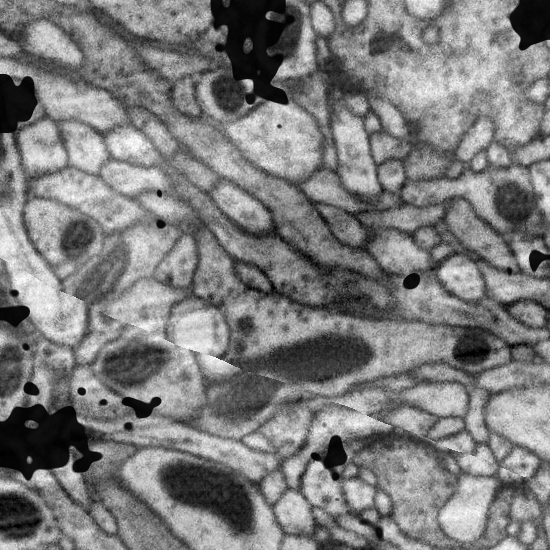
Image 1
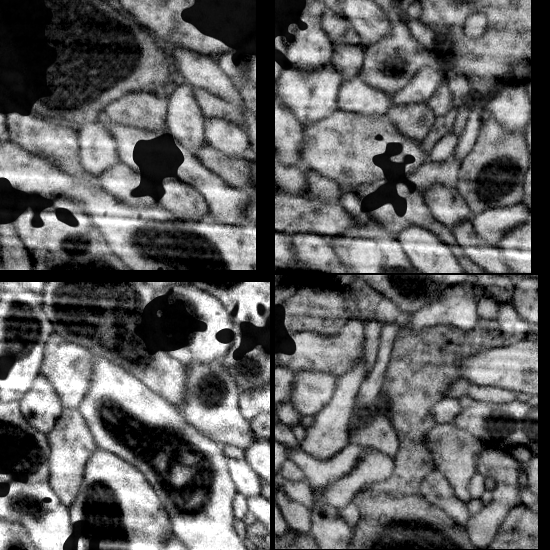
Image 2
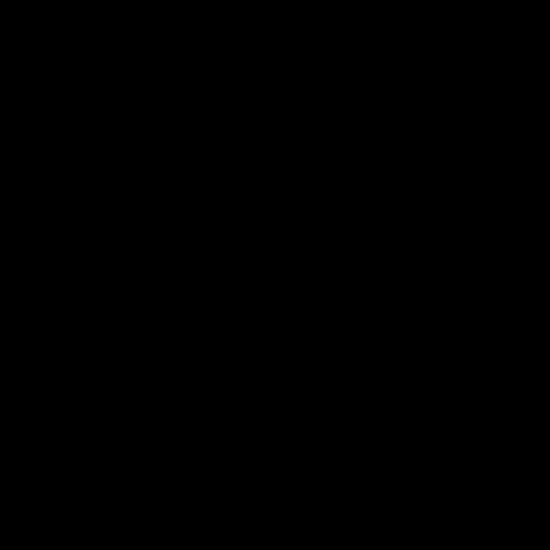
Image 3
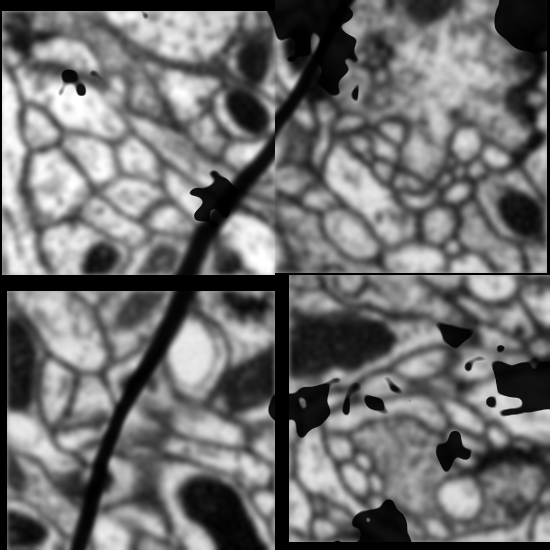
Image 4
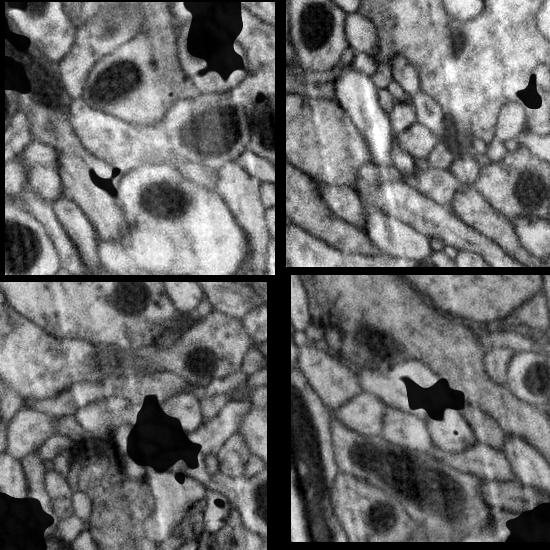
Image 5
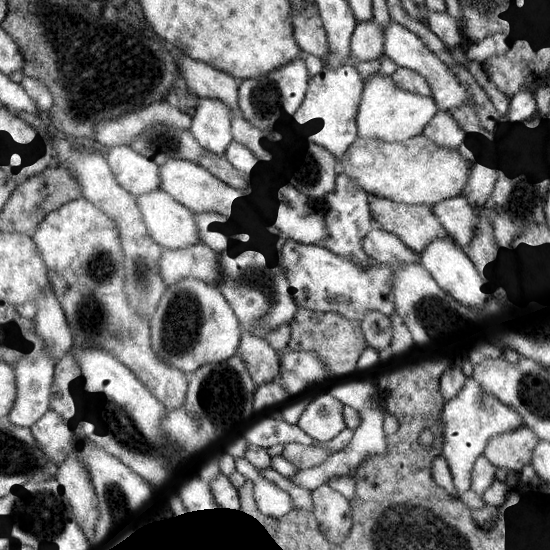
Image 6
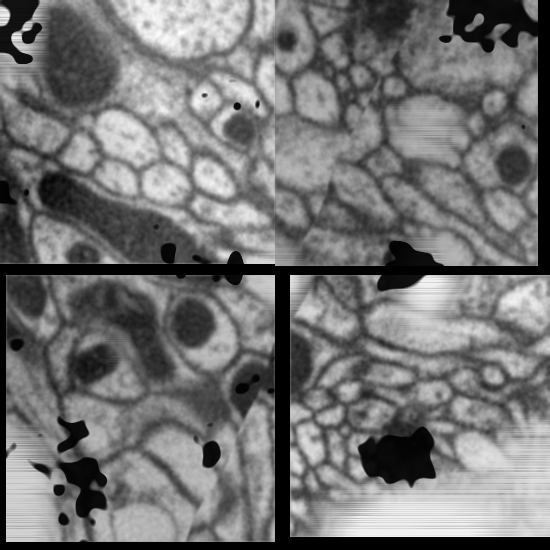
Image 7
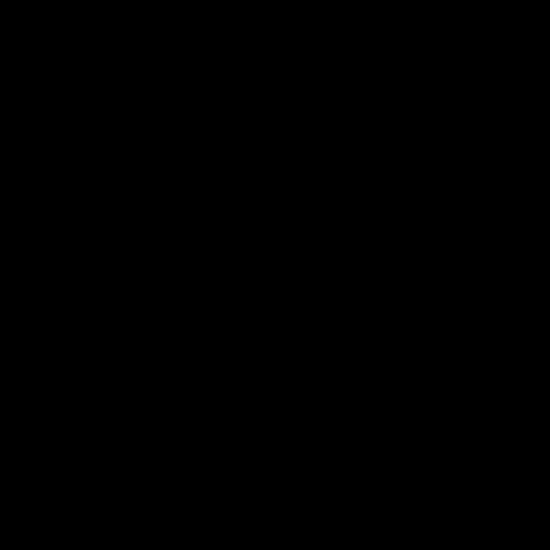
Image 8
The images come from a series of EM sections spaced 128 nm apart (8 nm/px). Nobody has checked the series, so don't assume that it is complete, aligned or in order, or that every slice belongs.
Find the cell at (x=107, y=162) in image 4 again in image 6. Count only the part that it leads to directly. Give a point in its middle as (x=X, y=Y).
(x=170, y=224)

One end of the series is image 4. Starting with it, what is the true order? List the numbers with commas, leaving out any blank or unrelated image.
4, 1, 5, 7, 2, 6

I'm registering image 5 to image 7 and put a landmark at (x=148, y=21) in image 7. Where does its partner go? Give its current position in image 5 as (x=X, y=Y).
(x=447, y=282)

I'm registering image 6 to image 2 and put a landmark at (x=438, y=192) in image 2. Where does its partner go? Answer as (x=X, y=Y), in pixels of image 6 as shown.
(x=467, y=214)

